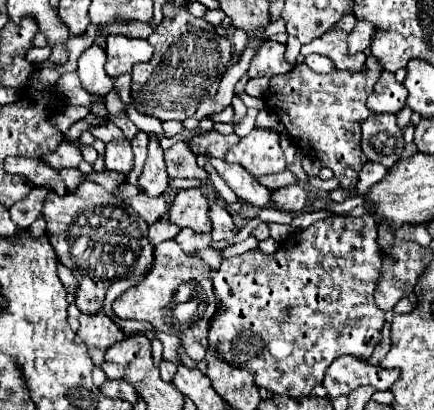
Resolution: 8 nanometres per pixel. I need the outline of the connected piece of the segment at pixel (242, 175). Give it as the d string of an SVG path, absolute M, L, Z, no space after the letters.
M211 159L211 163L225 179L225 183L235 191L237 199L249 203L251 207L265 207L271 203L271 189L259 185L253 175L247 175L247 171L241 171L239 167L225 163L223 159Z

